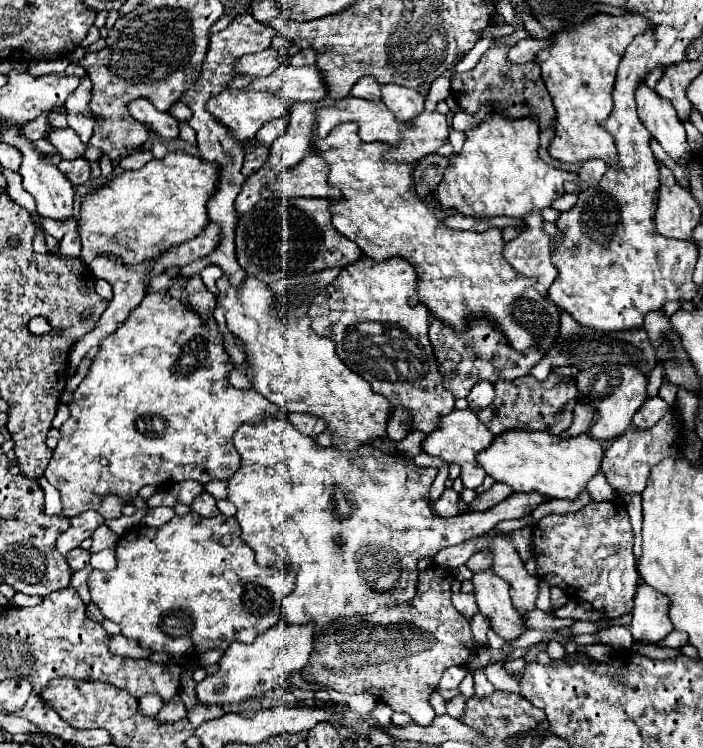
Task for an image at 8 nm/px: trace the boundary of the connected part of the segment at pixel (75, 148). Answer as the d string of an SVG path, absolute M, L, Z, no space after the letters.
M51 128L45 134L45 140L49 140L53 144L53 148L59 152L59 156L67 158L67 160L75 160L77 156L81 156L85 152L85 144L79 140L79 136L71 128L65 128L65 130Z

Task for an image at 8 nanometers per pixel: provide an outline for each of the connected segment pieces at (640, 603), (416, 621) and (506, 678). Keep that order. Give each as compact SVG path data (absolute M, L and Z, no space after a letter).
M639 584L633 606L633 622L631 634L635 640L659 642L671 630L673 624L669 620L669 596L651 588L649 584Z
M433 564L419 574L417 594L411 602L379 608L373 614L363 614L363 616L357 614L345 620L337 620L333 626L329 626L329 630L317 634L309 664L301 670L303 680L317 682L347 694L365 692L371 686L381 688L385 692L381 700L385 700L393 710L405 712L417 724L427 726L427 722L435 716L429 704L429 696L433 690L437 690L443 672L451 666L463 666L467 656L477 646L469 628L469 620L461 618L461 614L457 614L457 610L451 604L451 590L449 590L451 582L453 582L453 576L447 570L441 570L439 566Z
M503 662L489 664L484 670L486 677L489 678L489 682L491 682L495 688L507 690L507 692L519 692L519 682L505 672Z

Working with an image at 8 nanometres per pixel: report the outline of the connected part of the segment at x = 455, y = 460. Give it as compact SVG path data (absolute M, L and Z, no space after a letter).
M453 410L447 416L441 416L437 422L437 428L433 432L429 432L421 444L423 452L431 454L431 456L439 456L451 464L459 464L461 466L461 480L465 484L465 488L479 488L483 484L485 472L475 464L475 456L485 450L489 444L493 442L493 434L489 434L489 430L479 422L477 414L473 410Z

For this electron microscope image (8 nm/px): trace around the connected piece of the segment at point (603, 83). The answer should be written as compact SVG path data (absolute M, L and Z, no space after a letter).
M599 12L579 26L553 32L551 46L541 50L535 58L557 112L555 138L547 148L553 158L561 162L585 162L589 158L613 162L617 158L611 134L599 124L611 114L611 92L625 48L637 34L647 30L649 22L637 14L609 16Z

